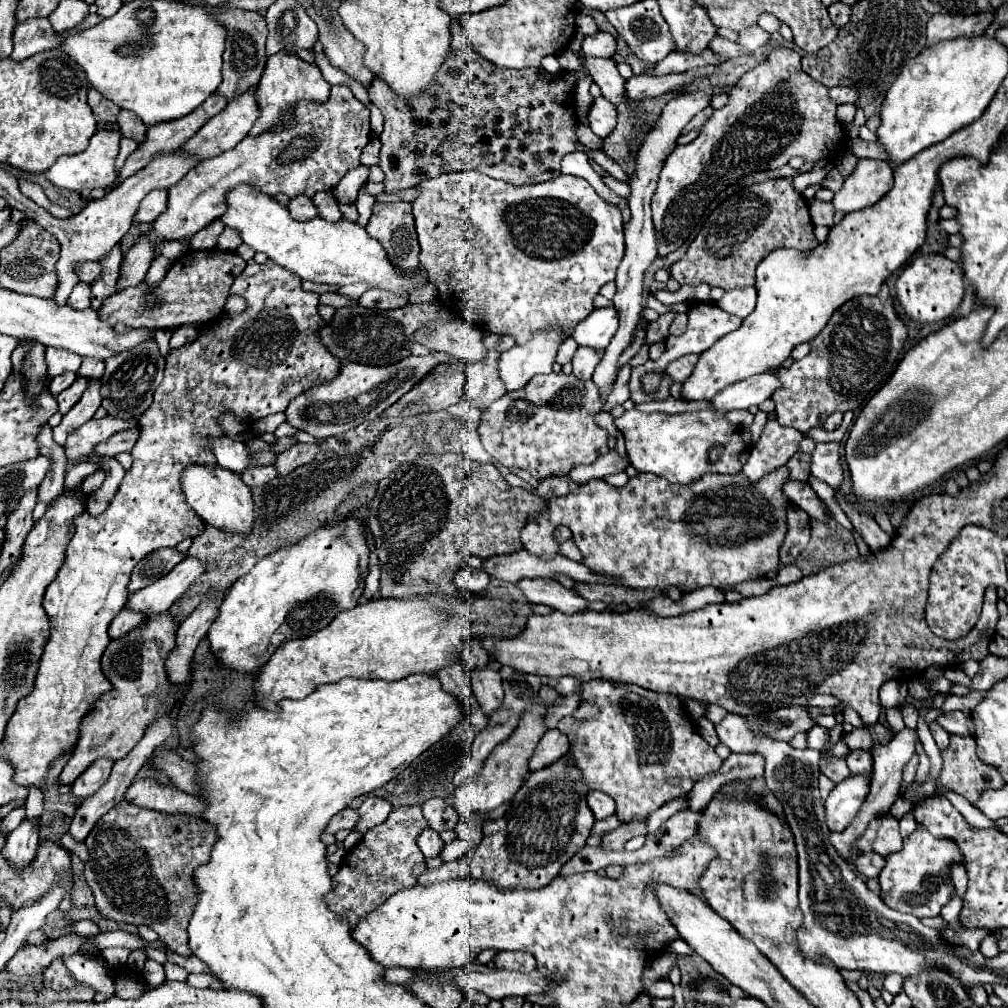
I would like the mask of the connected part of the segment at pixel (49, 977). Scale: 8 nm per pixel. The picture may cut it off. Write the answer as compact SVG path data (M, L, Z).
M55 959L45 971L43 971L43 985L53 991L63 991L63 989L73 989L75 979L63 965L63 959Z

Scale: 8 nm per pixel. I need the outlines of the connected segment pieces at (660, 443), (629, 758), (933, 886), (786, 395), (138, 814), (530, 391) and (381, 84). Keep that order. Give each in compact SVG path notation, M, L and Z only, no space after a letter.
M631 409L625 411L619 419L615 419L615 427L625 435L631 465L641 473L665 477L669 483L689 485L693 483L693 479L699 479L705 473L739 473L747 461L741 459L741 455L745 453L741 429L729 423L723 415L715 415L713 411L687 411L669 415L669 413L641 413L639 409Z
M593 679L583 683L581 699L595 703L599 715L579 723L563 717L557 729L573 743L571 761L583 771L583 781L615 801L615 815L621 823L643 819L667 801L687 795L695 781L719 771L723 763L715 749L695 731L681 699L675 695Z
M917 827L913 835L905 839L901 851L885 857L885 867L879 873L881 885L879 897L883 899L885 905L889 905L895 911L909 913L919 919L935 917L939 915L941 907L947 905L951 899L953 891L953 883L949 877L951 863L961 863L961 855L955 843L947 839L935 839L923 827Z
M883 285L881 291L875 297L859 297L855 301L847 301L843 307L839 307L833 317L829 319L827 327L817 335L809 345L811 353L803 357L801 361L795 361L789 369L779 369L779 377L783 379L783 387L775 391L771 397L777 403L777 421L781 425L793 427L801 433L809 433L813 427L823 427L825 419L835 411L855 411L861 403L867 401L867 397L881 387L883 381L887 381L903 353L903 343L907 339L907 325L899 319L893 297L889 295L889 287Z
M119 803L111 811L107 811L99 823L91 829L85 845L89 849L89 861L85 863L85 877L95 895L95 905L103 913L117 923L131 923L131 925L149 925L159 939L177 955L191 957L189 937L187 937L187 923L193 915L195 901L197 901L197 887L193 881L193 873L199 865L209 863L211 849L215 845L217 831L215 825L207 823L205 819L193 815L167 815L151 809L141 809L129 803Z
M549 373L549 375L541 375L541 379L531 379L525 387L511 393L509 403L507 403L507 395L491 403L479 419L477 433L483 443L483 449L501 465L525 469L531 473L531 477L543 481L549 477L569 475L573 467L591 465L609 451L607 431L603 431L595 423L595 415L599 411L601 411L601 397L599 397L599 389L593 385L591 379L583 381L565 373Z
M463 47L459 51L449 51L445 63L439 67L439 71L435 73L435 83L427 89L421 91L417 97L401 97L397 95L383 79L373 79L371 87L369 87L369 99L373 101L373 105L377 105L385 117L385 129L381 133L381 161L379 167L385 173L385 193L395 193L407 187L415 187L417 183L421 183L423 179L431 179L435 175L441 173L451 173L451 171L463 171L463 169L473 169L479 173L485 173L493 179L503 179L511 185L527 185L527 183L543 183L543 181L551 181L561 173L561 159L567 153L577 151L577 119L575 119L575 109L573 109L573 93L575 93L575 85L579 79L583 79L585 73L583 71L563 71L563 73L547 73L545 69L535 69L535 67L527 67L527 69L519 69L519 71L511 71L511 69L503 69L497 67L493 63L489 63L487 59L481 57L473 57L473 55L463 55Z

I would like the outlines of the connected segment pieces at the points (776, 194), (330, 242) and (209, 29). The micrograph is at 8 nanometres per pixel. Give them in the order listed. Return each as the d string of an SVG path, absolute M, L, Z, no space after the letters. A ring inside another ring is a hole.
M771 179L771 181L747 185L741 191L727 197L715 209L715 213L709 217L707 227L703 227L699 231L699 235L691 241L685 257L681 261L677 261L669 273L679 285L707 283L709 287L721 287L721 289L729 291L729 289L737 289L737 287L755 285L755 267L773 249L791 247L791 249L799 249L799 251L807 251L807 249L811 251L817 243L819 241L815 239L815 233L813 233L813 221L809 217L807 201L803 199L803 195L799 191L795 191L793 179Z
M241 183L227 193L227 211L223 213L223 223L239 231L243 243L247 243L249 247L263 251L283 269L313 283L341 287L365 281L371 287L389 289L393 293L411 293L413 287L425 283L417 277L417 271L411 275L401 275L399 271L395 271L391 263L387 263L387 255L383 255L381 243L377 239L371 239L361 225L347 219L329 223L321 217L305 223L297 221L291 217L287 207L279 205L273 197L265 195L251 183Z
M131 1L111 19L105 19L83 33L69 35L63 47L87 71L89 83L97 87L103 97L111 99L121 109L133 111L147 127L151 127L155 123L185 117L219 87L225 37L227 29L205 9L175 1Z

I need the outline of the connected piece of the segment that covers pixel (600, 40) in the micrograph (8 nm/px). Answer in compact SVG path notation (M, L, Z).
M597 31L595 35L589 35L583 41L583 55L585 57L613 57L615 49L617 49L615 37L605 31Z

